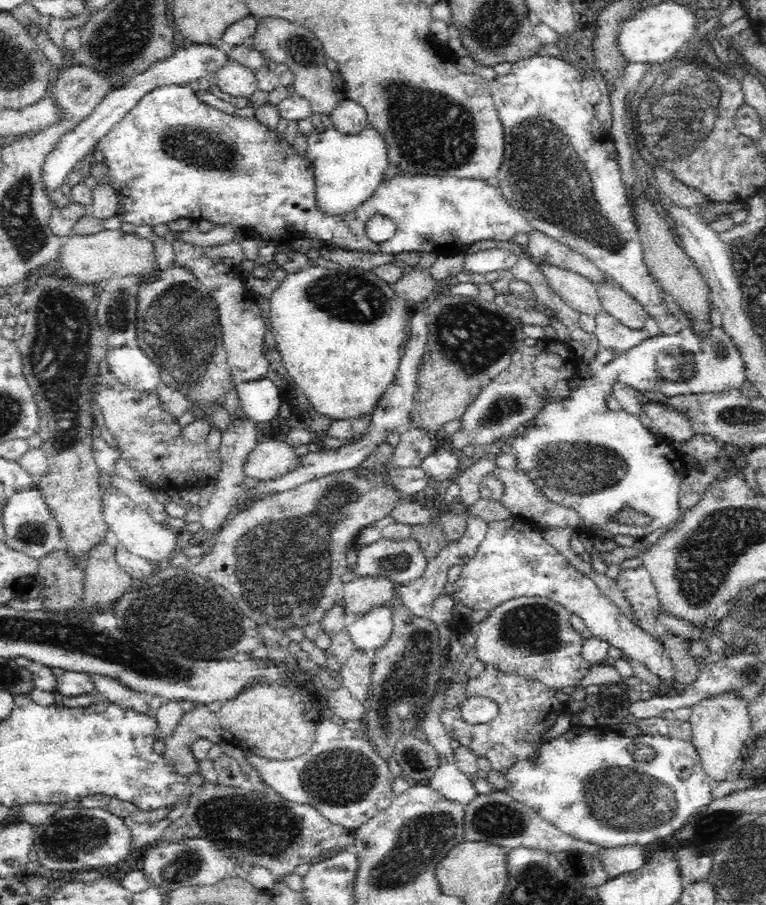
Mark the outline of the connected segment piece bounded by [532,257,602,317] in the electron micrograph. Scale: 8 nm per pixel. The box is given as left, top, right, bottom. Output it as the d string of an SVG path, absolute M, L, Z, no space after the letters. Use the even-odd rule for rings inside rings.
M532 259L544 275L545 280L560 295L560 298L579 313L592 317L600 310L601 304L595 285L590 279L564 267L556 266L548 261Z

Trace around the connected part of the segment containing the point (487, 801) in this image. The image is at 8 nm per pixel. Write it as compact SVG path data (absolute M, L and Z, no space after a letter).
M505 790L477 795L474 802L464 805L464 823L464 841L508 846L507 850L528 847L554 854L565 850L580 850L590 856L599 857L600 852L605 849L600 845L583 842L561 832L558 827L540 817L533 808L516 801Z

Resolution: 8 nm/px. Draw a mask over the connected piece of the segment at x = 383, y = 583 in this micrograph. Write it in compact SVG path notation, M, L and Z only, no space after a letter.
M358 576L343 587L345 610L351 619L386 604L394 597L395 583L384 576Z

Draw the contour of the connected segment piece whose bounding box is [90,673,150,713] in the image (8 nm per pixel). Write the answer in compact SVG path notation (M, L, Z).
M90 673L90 681L94 683L94 693L103 701L136 709L136 711L150 712L149 697L136 690L132 690L121 684L118 680L103 674Z

